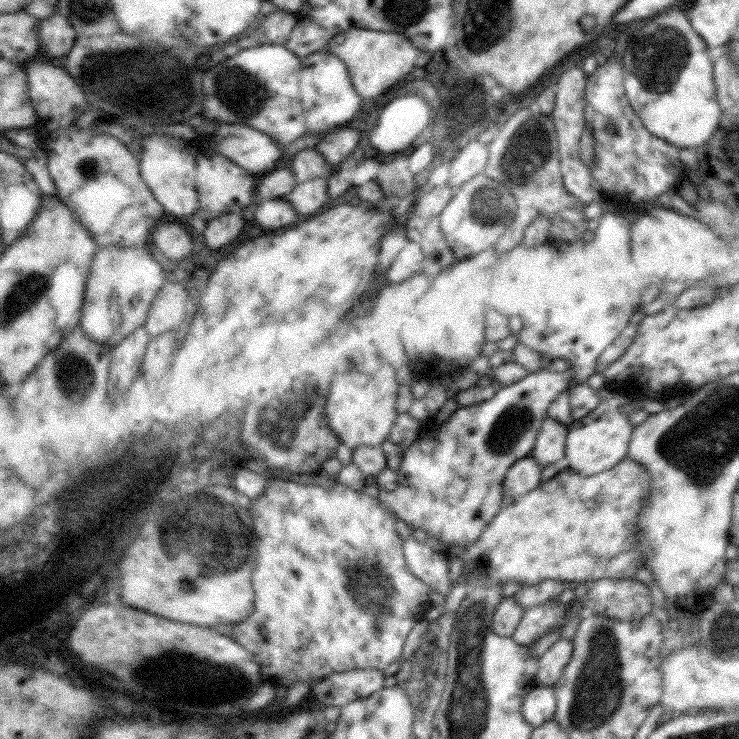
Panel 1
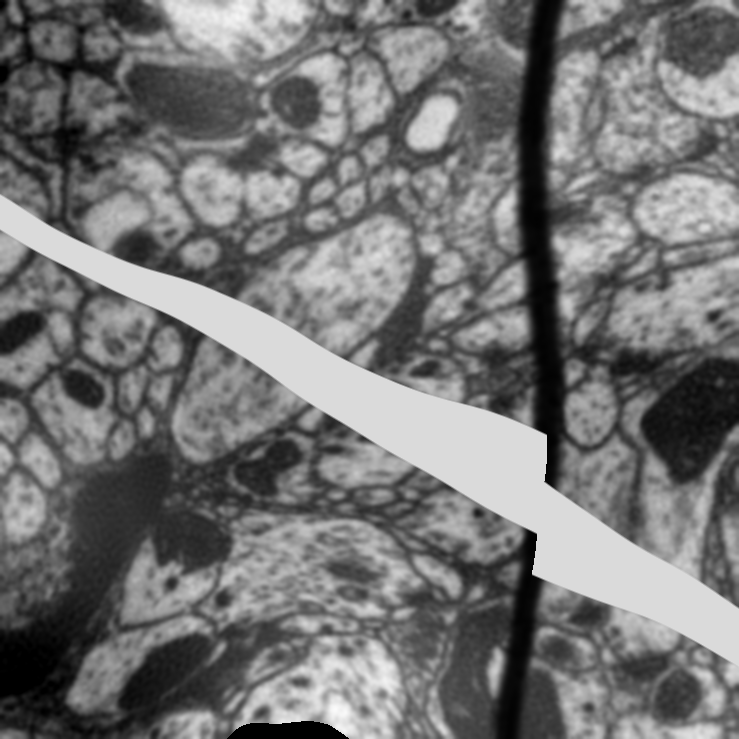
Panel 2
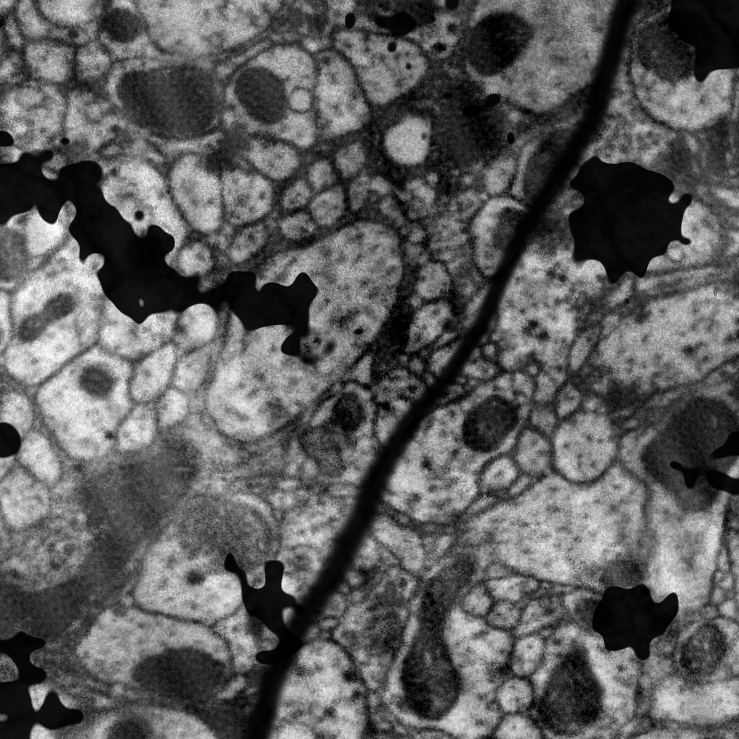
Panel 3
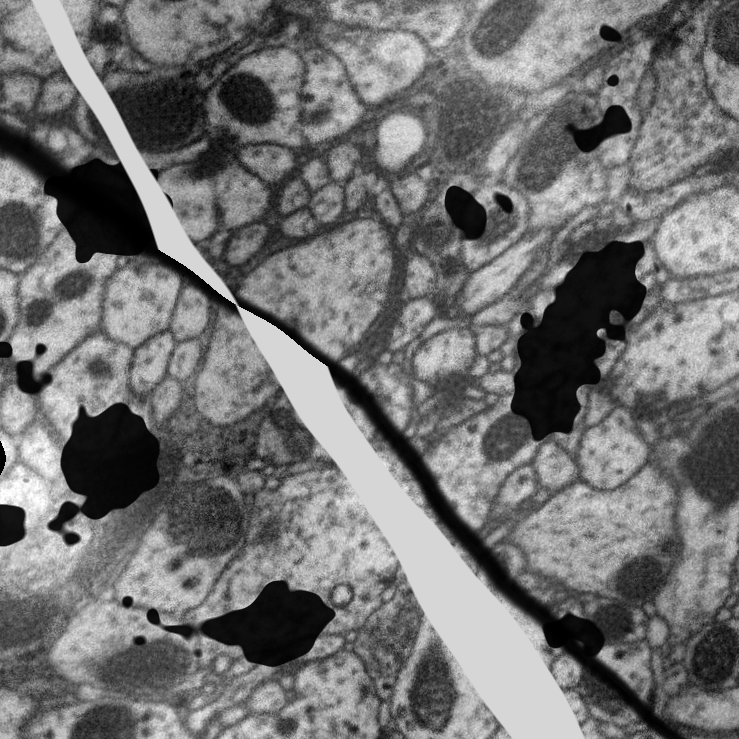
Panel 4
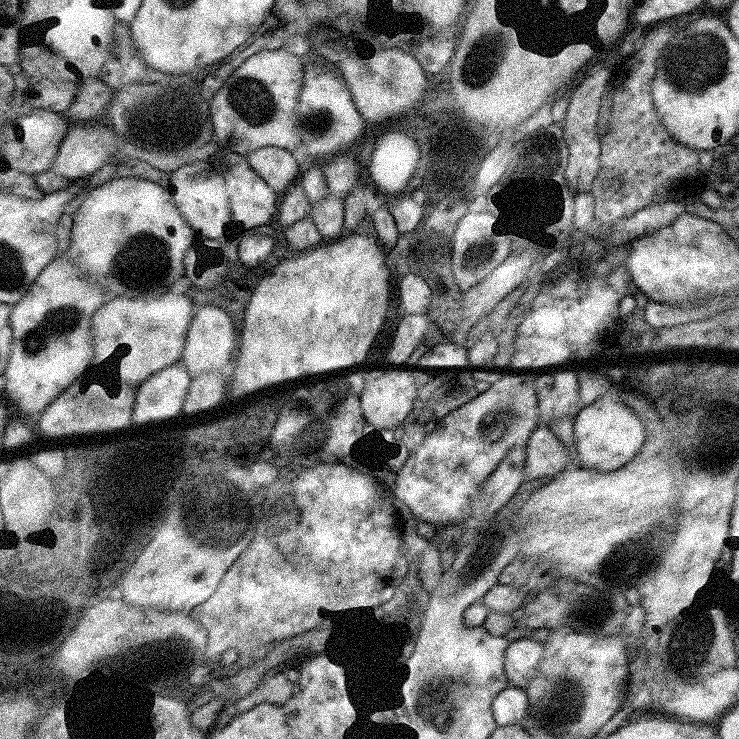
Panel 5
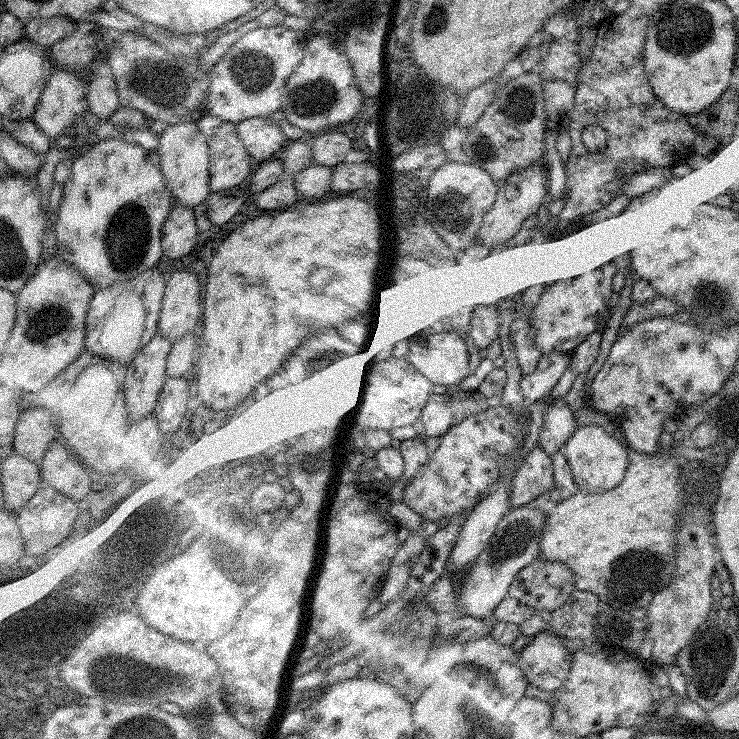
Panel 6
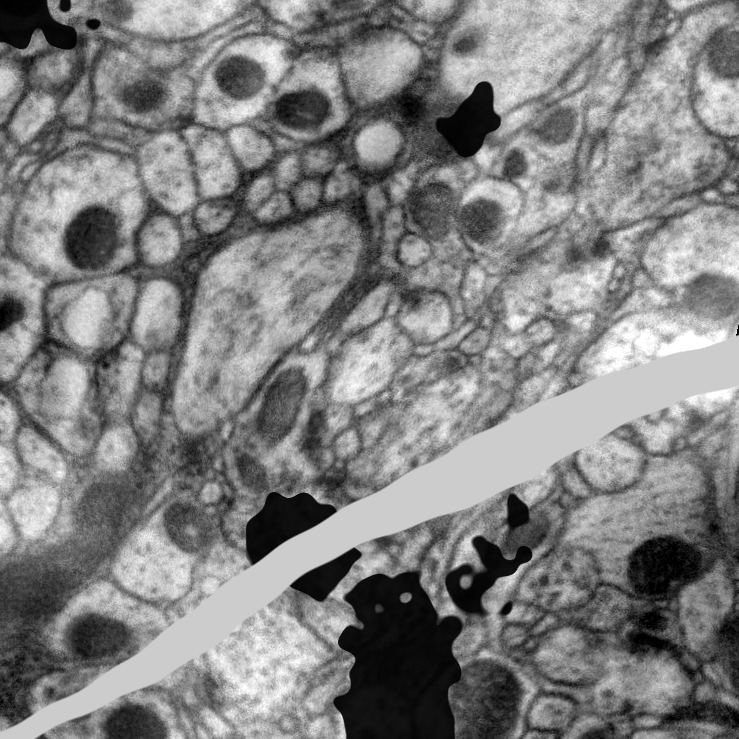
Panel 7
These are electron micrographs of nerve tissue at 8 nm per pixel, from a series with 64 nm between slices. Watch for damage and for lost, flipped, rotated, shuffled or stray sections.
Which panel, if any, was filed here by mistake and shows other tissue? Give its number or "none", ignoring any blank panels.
none

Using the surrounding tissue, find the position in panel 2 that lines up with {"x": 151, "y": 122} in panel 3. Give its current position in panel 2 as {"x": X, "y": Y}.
{"x": 166, "y": 118}

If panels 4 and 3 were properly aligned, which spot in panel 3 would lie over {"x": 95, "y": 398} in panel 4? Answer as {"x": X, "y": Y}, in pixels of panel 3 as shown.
{"x": 92, "y": 410}

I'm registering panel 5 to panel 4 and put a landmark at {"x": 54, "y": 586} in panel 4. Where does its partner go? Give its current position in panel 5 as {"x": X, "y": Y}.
{"x": 64, "y": 587}

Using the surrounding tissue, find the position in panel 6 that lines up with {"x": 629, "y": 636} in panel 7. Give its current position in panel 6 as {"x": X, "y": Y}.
{"x": 603, "y": 646}

